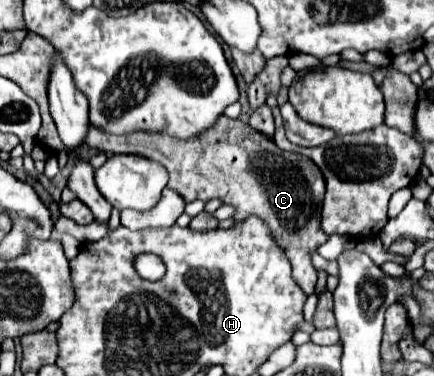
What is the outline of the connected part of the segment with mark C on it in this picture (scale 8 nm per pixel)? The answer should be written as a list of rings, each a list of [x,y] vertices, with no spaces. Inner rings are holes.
[[[219,116],[211,128],[187,140],[145,130],[129,132],[127,136],[115,136],[89,124],[85,144],[105,154],[137,154],[163,164],[169,172],[167,186],[177,190],[185,202],[209,202],[217,198],[235,208],[235,226],[249,216],[261,218],[269,226],[277,246],[287,254],[297,286],[307,296],[315,292],[317,270],[311,264],[311,254],[329,236],[321,230],[319,220],[325,194],[323,174],[317,178],[317,166],[309,158],[279,150],[275,142],[263,138],[263,134],[255,134],[255,130],[241,120],[231,120],[227,116]]]

